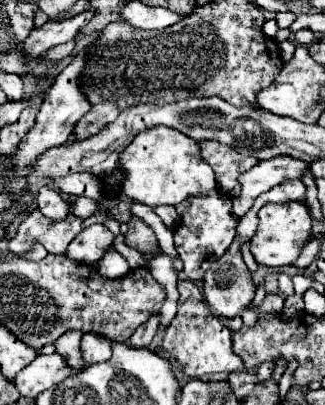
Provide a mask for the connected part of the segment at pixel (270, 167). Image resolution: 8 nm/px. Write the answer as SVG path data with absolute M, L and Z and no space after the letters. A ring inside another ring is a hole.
M274 157L270 161L258 161L250 171L242 173L238 177L238 183L242 185L240 195L234 197L234 209L232 213L236 217L244 217L246 211L254 205L256 197L270 191L284 179L300 179L308 169L308 163L302 163L292 157Z

